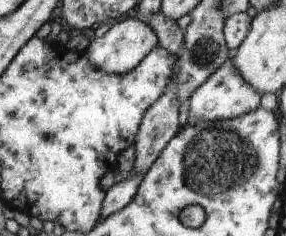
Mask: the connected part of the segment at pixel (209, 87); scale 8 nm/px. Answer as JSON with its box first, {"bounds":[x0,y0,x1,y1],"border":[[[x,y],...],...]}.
{"bounds":[188,53,261,123],"border":[[[232,53],[228,56],[226,63],[218,67],[192,95],[189,96],[188,123],[195,123],[198,119],[209,121],[224,120],[244,115],[245,112],[253,111],[259,106],[261,93],[254,90],[236,70],[233,65]]]}

